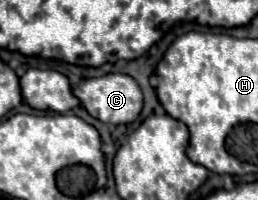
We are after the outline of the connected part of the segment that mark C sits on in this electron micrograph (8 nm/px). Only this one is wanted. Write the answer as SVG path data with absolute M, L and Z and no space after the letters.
M105 74L99 78L83 80L79 86L73 88L73 94L81 100L81 106L97 120L105 124L129 124L133 122L143 106L143 96L139 84L127 74Z

